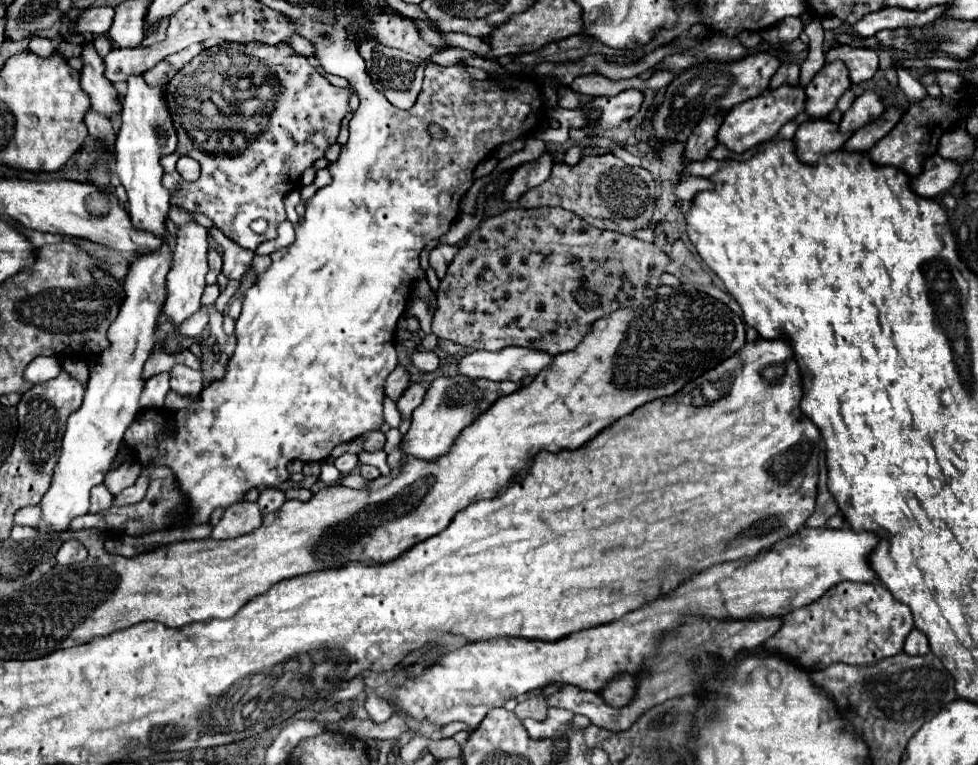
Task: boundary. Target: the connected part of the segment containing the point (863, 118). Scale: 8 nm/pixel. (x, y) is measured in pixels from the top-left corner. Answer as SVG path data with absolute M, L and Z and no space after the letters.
M865 91L863 95L859 95L853 105L843 113L843 119L839 123L841 131L849 133L849 131L857 131L859 127L875 121L881 113L885 111L885 103L883 97L877 95L875 91Z

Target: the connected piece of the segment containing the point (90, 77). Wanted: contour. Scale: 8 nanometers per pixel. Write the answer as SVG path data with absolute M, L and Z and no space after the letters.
M89 43L85 45L83 61L85 61L85 67L81 71L81 87L89 95L93 111L117 123L117 117L121 113L119 91L105 77L105 63Z

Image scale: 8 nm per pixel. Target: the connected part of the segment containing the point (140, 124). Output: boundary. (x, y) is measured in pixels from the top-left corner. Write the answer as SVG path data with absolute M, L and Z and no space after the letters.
M175 69L169 71L159 85L145 83L143 75L131 75L127 79L127 93L123 97L123 125L119 129L117 153L115 153L115 173L121 179L123 187L127 189L129 213L133 225L137 229L145 229L163 237L165 237L165 219L171 203L169 203L169 191L161 183L163 167L159 159L165 153L169 153L167 149L177 149L177 133L165 103L169 75L173 73Z

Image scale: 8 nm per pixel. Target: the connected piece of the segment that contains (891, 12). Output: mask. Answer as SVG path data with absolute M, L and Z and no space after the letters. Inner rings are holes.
M951 5L945 7L929 7L929 11L909 11L903 7L887 7L881 11L875 11L873 15L865 15L861 23L853 25L853 33L861 37L873 37L881 29L899 29L899 27L923 27L937 17L941 17L945 11L949 11ZM903 23L921 23L921 25L903 25Z

